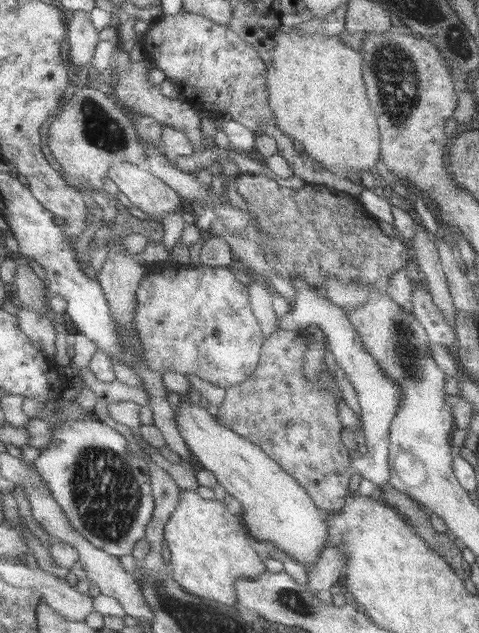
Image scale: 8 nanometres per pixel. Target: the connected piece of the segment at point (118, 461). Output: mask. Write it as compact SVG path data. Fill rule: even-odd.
M94 414L87 415L81 421L63 419L57 427L54 444L43 451L43 457L35 460L35 466L45 475L55 499L64 507L71 523L87 539L117 557L133 555L136 544L147 537L148 527L156 511L151 464L147 458L129 451L125 435L95 418Z

